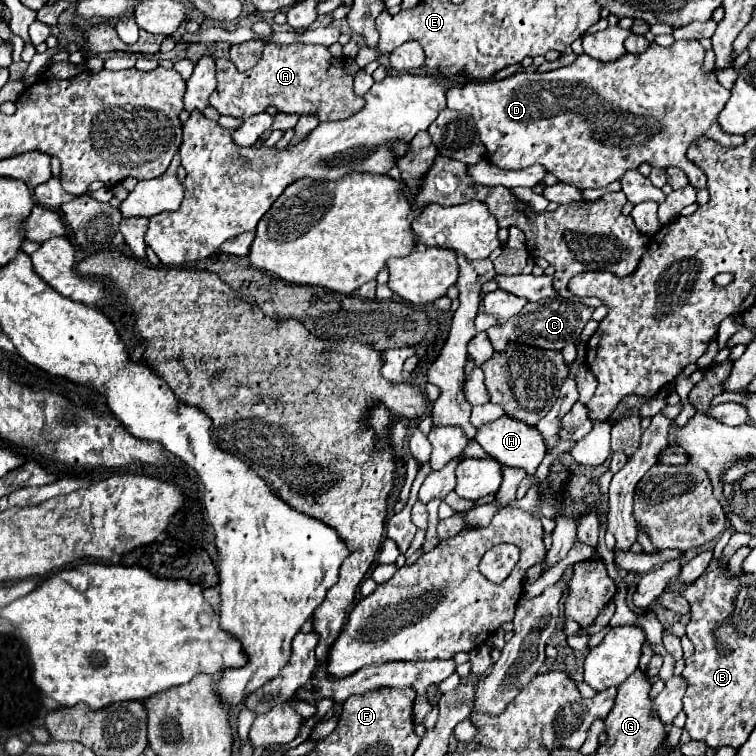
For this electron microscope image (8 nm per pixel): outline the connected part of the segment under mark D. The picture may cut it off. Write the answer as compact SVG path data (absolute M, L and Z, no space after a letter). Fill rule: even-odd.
M676 40L670 48L650 44L646 52L624 54L616 62L600 62L588 54L580 54L570 66L546 74L518 72L504 80L454 86L446 92L446 100L450 110L474 116L488 158L498 168L522 170L532 164L542 164L560 182L576 188L604 188L610 182L616 182L626 170L650 162L660 168L678 166L686 172L690 184L700 190L706 186L706 176L700 166L686 158L686 150L704 136L722 146L744 144L744 136L726 134L716 120L728 102L730 90L722 88L714 74L706 76L702 72L704 54L704 48L696 40Z

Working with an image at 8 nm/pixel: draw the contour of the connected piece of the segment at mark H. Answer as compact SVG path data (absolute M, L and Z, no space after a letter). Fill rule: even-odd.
M502 416L502 418L498 418L498 420L494 420L494 422L478 428L478 432L476 432L476 442L478 442L492 458L496 458L500 464L522 468L530 478L534 478L536 468L540 466L542 458L546 456L544 438L540 436L538 428L528 426L526 422L516 420L516 418L510 418L510 416Z

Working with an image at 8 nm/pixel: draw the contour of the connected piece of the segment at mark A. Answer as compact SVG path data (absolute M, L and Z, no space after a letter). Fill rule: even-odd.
M266 44L264 54L260 62L246 72L238 72L236 66L230 60L216 60L216 78L218 86L210 96L210 104L226 116L238 116L238 118L250 118L254 114L264 112L268 106L276 106L280 112L290 112L290 114L312 114L318 112L320 120L342 120L346 116L352 116L356 110L364 106L364 98L356 96L352 92L352 76L348 76L342 68L342 60L332 58L326 46L306 46L306 44Z

